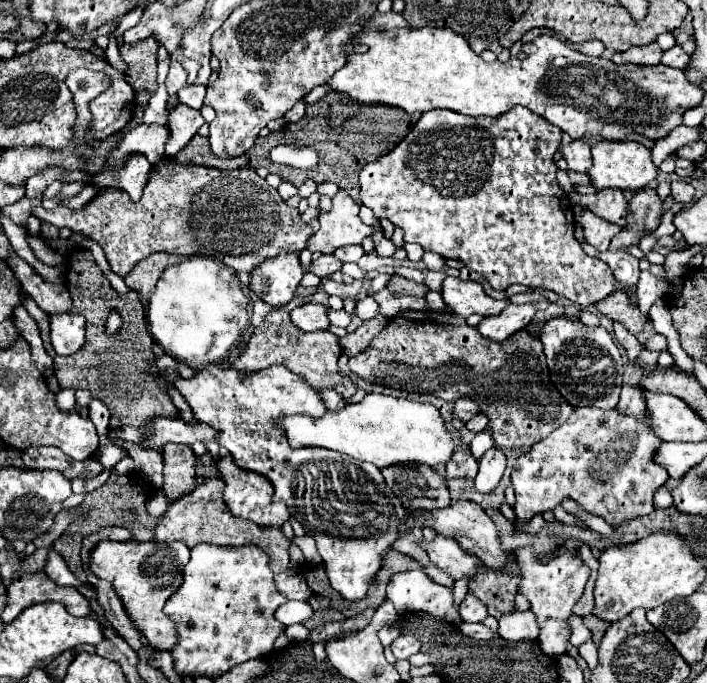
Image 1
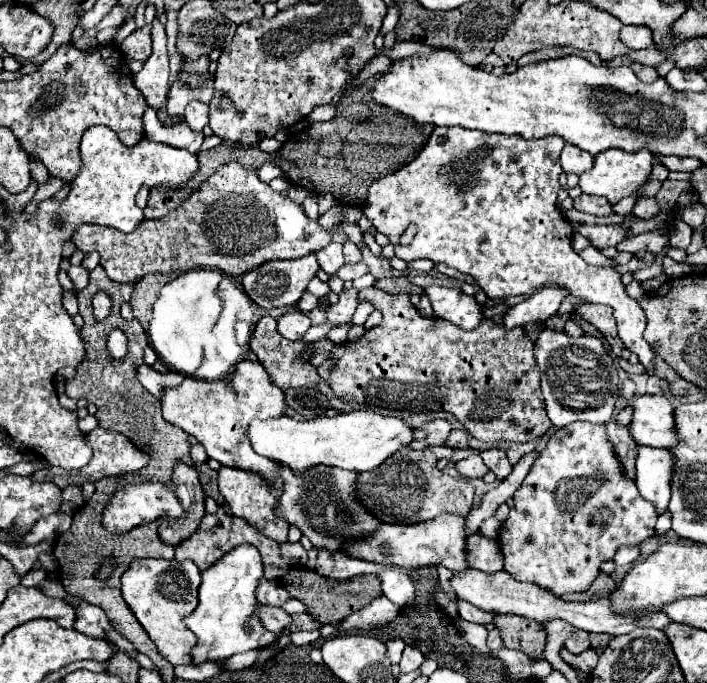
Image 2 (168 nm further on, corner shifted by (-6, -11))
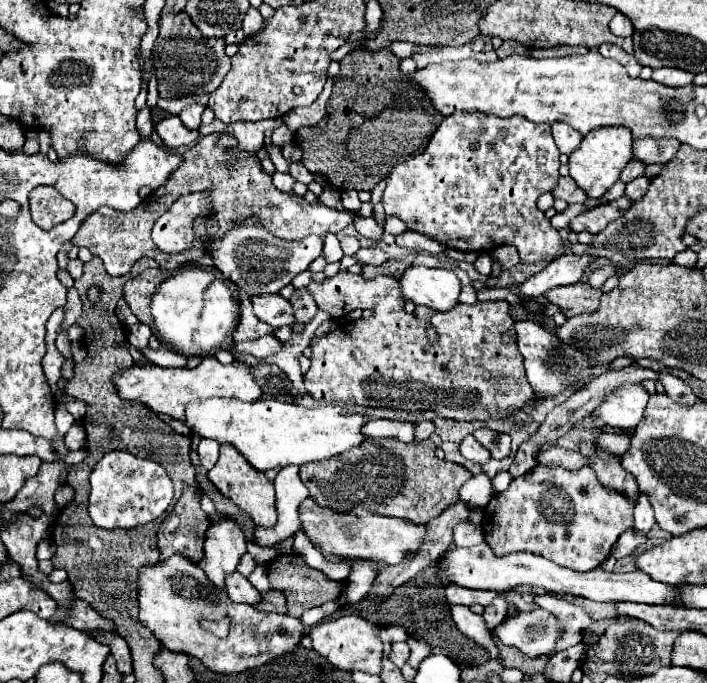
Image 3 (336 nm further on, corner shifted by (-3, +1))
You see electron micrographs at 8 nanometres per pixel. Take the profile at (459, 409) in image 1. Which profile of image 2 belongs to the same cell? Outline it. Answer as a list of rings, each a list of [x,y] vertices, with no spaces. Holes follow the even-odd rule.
[[[432,420],[424,428],[416,428],[412,448],[414,450],[424,450],[426,446],[442,446],[452,430],[454,428],[448,420]]]

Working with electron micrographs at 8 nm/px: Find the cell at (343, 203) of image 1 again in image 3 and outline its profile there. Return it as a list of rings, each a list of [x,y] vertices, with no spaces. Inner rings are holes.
[[[333,234],[325,236],[323,256],[325,256],[327,263],[341,262],[341,259],[343,258],[343,250],[337,236],[333,236]]]

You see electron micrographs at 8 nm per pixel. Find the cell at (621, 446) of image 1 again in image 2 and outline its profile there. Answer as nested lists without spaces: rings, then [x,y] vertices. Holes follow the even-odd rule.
[[[572,422],[550,436],[546,448],[532,464],[522,486],[514,494],[514,508],[500,528],[498,544],[504,554],[504,570],[518,582],[532,582],[558,596],[584,592],[592,586],[604,560],[614,558],[620,546],[638,546],[654,534],[658,512],[648,504],[626,476],[622,460],[614,454],[606,426]]]

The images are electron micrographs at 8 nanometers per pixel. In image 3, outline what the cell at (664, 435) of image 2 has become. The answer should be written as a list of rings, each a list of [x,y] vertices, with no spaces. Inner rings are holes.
[[[623,384],[593,410],[595,428],[635,428],[645,414],[649,392],[641,384]]]

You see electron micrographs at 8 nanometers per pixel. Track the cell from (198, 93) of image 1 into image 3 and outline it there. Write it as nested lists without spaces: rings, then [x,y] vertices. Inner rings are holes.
[[[191,104],[189,108],[185,108],[179,118],[181,122],[189,128],[189,130],[197,130],[201,126],[201,114],[203,114],[205,106],[199,106],[199,104]]]

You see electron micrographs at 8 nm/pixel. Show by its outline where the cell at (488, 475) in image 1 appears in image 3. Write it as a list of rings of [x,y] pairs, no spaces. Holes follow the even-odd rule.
[[[479,428],[475,438],[477,438],[477,442],[481,442],[491,452],[491,458],[503,460],[509,456],[511,438],[507,434],[501,434],[501,432],[495,432],[489,428]]]

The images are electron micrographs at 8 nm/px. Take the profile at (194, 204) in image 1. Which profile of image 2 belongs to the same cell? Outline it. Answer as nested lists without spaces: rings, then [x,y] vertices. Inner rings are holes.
[[[238,162],[218,168],[180,208],[160,220],[142,220],[130,234],[108,226],[82,224],[72,236],[84,254],[92,250],[100,254],[100,266],[114,282],[132,284],[150,272],[186,272],[192,268],[218,268],[230,276],[242,276],[268,260],[308,256],[330,240],[332,234],[308,220],[300,204],[274,192],[260,182],[256,170],[246,170]],[[166,230],[176,232],[166,234]]]

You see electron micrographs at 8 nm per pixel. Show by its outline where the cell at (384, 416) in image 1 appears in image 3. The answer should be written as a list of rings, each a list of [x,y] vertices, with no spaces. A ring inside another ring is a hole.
[[[209,398],[209,400],[191,400],[185,408],[185,424],[191,434],[197,434],[199,438],[211,438],[219,444],[231,444],[253,464],[253,468],[259,468],[261,472],[271,468],[283,468],[287,464],[307,464],[313,460],[327,460],[341,452],[347,452],[355,446],[359,446],[365,436],[361,434],[361,426],[367,422],[361,414],[349,414],[341,406],[325,404],[319,408],[303,408],[291,402],[281,402],[277,398],[271,400],[257,400],[257,402],[243,402],[243,400],[227,400],[227,398]]]

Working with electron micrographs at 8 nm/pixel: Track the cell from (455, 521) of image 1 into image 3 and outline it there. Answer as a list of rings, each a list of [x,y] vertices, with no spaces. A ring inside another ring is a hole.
[[[305,498],[299,504],[299,520],[301,530],[307,534],[311,544],[315,544],[315,548],[327,554],[335,554],[339,558],[363,558],[385,564],[399,564],[409,550],[419,550],[427,534],[425,526],[415,526],[405,520],[379,516],[365,508],[353,508],[347,514],[331,512],[327,508],[319,508],[311,498]]]

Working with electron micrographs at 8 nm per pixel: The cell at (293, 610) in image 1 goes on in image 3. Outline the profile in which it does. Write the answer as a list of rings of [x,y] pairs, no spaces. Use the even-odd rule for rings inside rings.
[[[233,572],[233,576],[225,576],[225,590],[233,602],[245,602],[251,606],[259,602],[259,592],[239,572]]]

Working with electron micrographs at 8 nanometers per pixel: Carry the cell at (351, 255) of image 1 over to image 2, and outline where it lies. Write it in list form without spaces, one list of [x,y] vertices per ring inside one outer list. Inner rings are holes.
[[[346,240],[343,244],[343,255],[346,263],[355,264],[358,260],[362,260],[362,254],[356,244],[352,244],[350,240]]]

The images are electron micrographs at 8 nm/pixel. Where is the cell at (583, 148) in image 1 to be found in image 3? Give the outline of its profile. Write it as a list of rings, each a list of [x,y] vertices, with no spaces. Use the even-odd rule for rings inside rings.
[[[553,122],[551,134],[553,134],[553,140],[555,140],[559,152],[565,156],[569,156],[581,144],[581,134],[565,122]]]

